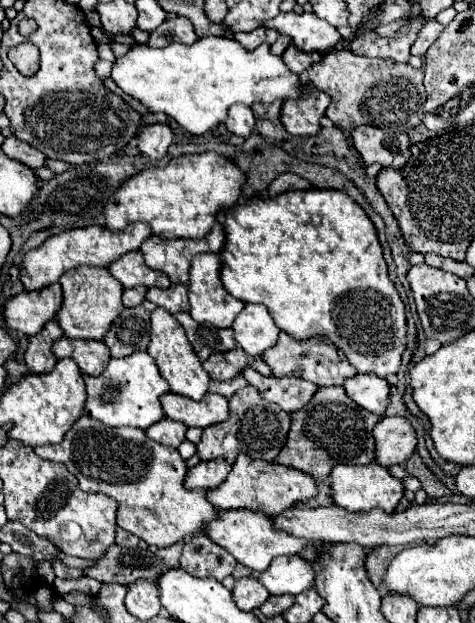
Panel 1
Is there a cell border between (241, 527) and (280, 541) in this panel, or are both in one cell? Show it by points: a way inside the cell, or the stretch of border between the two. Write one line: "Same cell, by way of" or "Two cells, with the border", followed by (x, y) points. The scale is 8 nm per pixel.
Same cell, by way of (261, 535)

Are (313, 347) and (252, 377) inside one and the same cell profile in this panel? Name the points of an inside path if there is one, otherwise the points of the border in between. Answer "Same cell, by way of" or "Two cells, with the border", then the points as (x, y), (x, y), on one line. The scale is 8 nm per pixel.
Two cells, with the border (271, 375), (278, 378), (283, 378), (284, 376), (300, 377), (301, 379), (307, 380), (309, 383), (315, 384), (317, 387)

